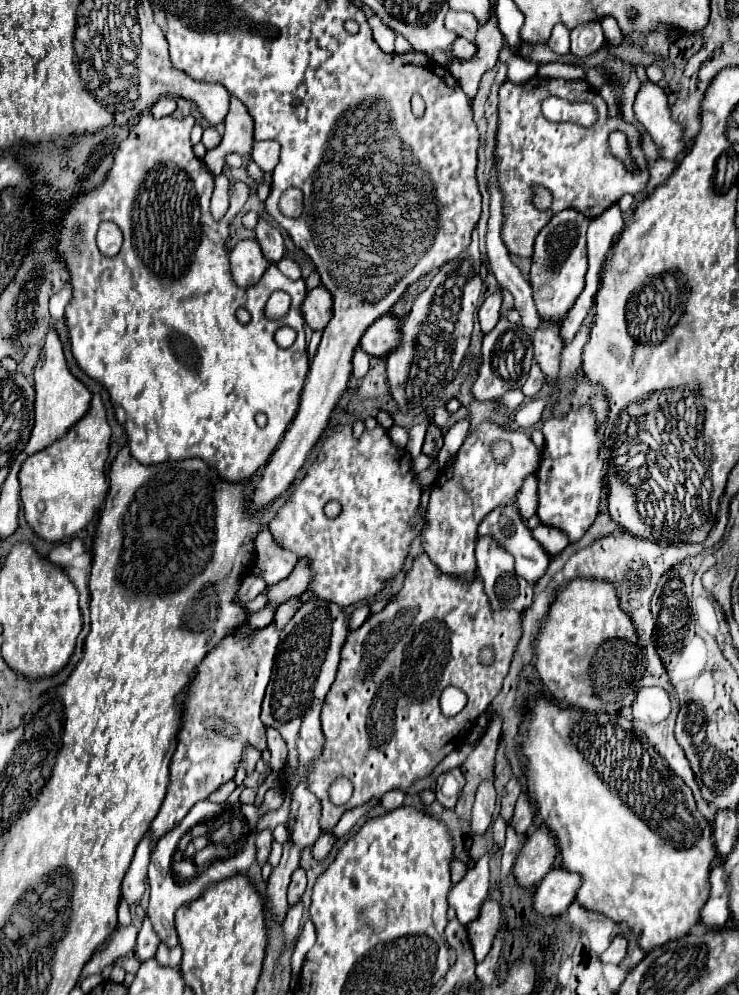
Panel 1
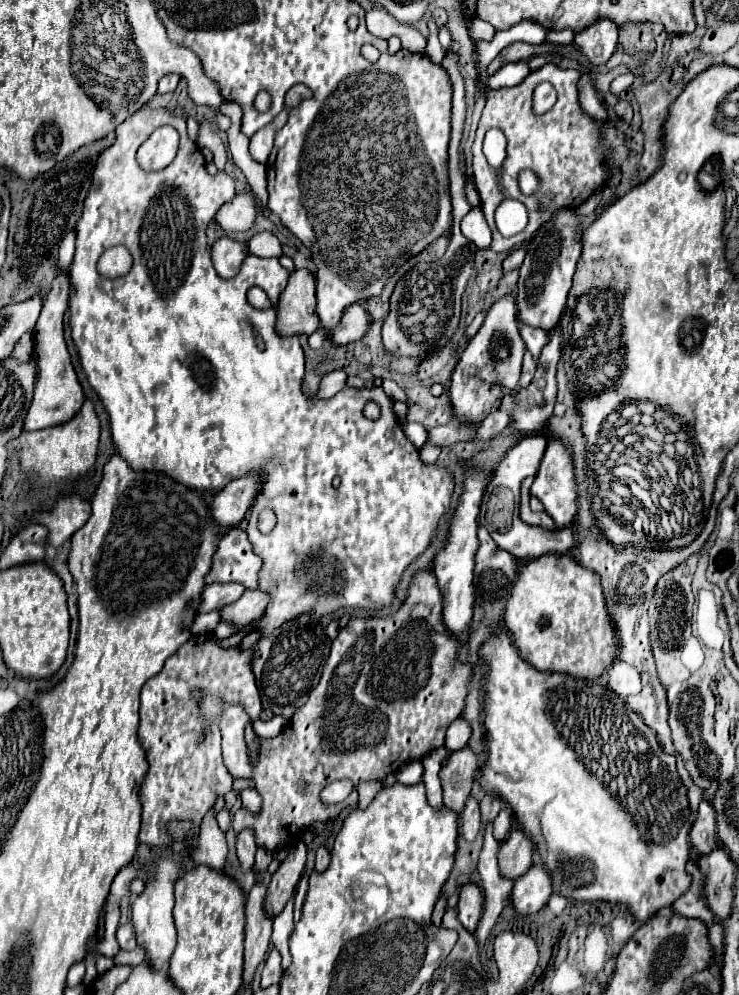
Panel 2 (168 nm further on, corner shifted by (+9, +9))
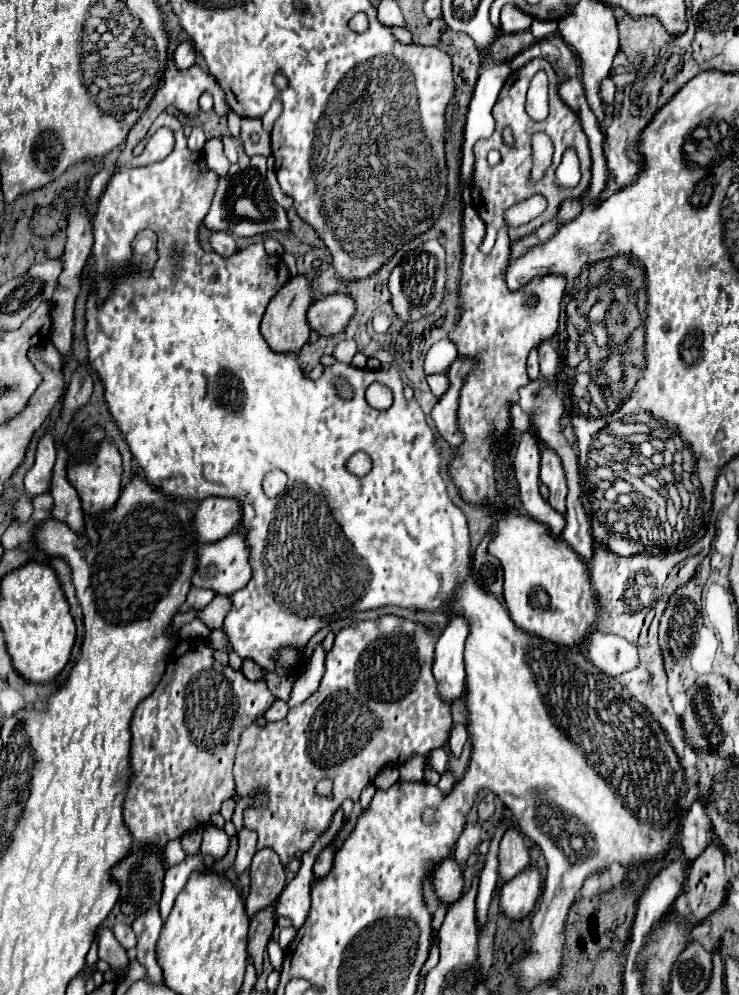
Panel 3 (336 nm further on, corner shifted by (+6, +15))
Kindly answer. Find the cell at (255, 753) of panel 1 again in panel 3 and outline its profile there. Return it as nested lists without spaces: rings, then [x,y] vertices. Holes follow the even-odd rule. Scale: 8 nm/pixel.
[[[380,616],[376,620],[354,622],[354,624],[342,628],[338,632],[332,650],[326,654],[326,672],[324,672],[324,676],[320,680],[320,686],[308,700],[304,700],[300,706],[292,708],[288,712],[288,716],[278,720],[278,722],[268,722],[264,726],[248,726],[248,728],[244,728],[244,732],[240,736],[238,750],[236,750],[236,760],[234,760],[236,792],[238,792],[238,796],[248,796],[256,788],[266,788],[270,792],[270,804],[268,804],[266,810],[244,810],[244,826],[258,832],[258,850],[260,848],[272,848],[280,856],[282,864],[286,864],[290,858],[296,858],[300,852],[304,852],[304,848],[310,848],[312,840],[316,840],[316,836],[320,832],[324,832],[324,828],[328,828],[328,824],[332,820],[332,814],[340,808],[340,804],[346,798],[358,800],[358,796],[364,790],[364,786],[372,784],[372,780],[378,776],[378,772],[384,766],[388,766],[392,762],[398,764],[400,758],[408,760],[410,756],[416,756],[416,754],[428,756],[428,752],[444,746],[444,742],[448,740],[448,730],[452,728],[452,714],[450,714],[452,704],[446,702],[446,700],[442,702],[442,696],[438,694],[436,680],[432,676],[432,660],[434,660],[434,644],[436,644],[436,640],[438,640],[438,634],[436,634],[436,630],[432,626],[426,626],[426,624],[420,624],[420,622],[412,622],[412,620],[406,620],[406,618],[400,618],[400,616]],[[324,778],[332,780],[332,794],[334,794],[332,798],[316,794],[316,784],[320,780],[324,780]]]

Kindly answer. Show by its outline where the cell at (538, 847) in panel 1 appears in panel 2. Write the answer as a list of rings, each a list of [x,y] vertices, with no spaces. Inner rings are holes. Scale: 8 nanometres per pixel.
[[[521,828],[511,830],[499,848],[499,872],[501,876],[515,880],[523,876],[533,864],[533,844]]]

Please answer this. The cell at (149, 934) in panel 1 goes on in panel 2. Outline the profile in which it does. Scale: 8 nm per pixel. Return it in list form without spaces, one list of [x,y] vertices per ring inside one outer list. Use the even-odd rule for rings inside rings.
[[[125,924],[117,928],[117,942],[121,946],[121,950],[135,950],[137,942],[135,942],[135,934],[133,934],[133,926]]]

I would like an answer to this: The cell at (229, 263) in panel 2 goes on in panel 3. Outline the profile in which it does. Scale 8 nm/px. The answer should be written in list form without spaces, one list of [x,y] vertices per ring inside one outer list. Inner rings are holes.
[[[214,232],[212,238],[210,238],[210,244],[212,244],[212,250],[224,258],[232,256],[236,252],[236,242],[230,234],[226,232]]]

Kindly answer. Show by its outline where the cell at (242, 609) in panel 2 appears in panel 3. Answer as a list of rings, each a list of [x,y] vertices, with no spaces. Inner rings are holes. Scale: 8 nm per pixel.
[[[216,596],[200,614],[198,614],[198,618],[208,626],[208,628],[212,628],[212,630],[216,630],[216,628],[222,628],[222,624],[224,624],[224,618],[226,618],[226,614],[232,610],[232,600],[228,598],[228,596]]]

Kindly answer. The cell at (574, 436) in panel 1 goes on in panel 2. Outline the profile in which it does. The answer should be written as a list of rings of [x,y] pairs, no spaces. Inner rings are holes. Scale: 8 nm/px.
[[[549,438],[541,466],[539,466],[535,480],[531,484],[531,494],[543,502],[545,512],[555,520],[557,528],[567,526],[577,514],[577,492],[575,490],[577,490],[577,484],[575,484],[575,474],[573,474],[571,450],[565,442],[557,440],[557,438]]]

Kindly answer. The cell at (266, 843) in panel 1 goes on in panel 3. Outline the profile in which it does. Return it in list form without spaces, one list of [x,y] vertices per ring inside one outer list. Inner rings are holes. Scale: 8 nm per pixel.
[[[242,828],[238,832],[238,840],[240,840],[240,848],[238,848],[234,868],[236,868],[236,874],[242,874],[244,870],[248,870],[254,854],[256,854],[256,832],[248,830],[248,828]]]

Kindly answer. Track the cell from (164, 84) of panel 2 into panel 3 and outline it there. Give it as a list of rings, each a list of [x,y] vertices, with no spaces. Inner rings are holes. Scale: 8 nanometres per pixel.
[[[180,42],[178,48],[174,50],[172,60],[174,60],[178,70],[188,70],[194,64],[194,60],[196,60],[196,52],[194,52],[192,44],[190,42]]]

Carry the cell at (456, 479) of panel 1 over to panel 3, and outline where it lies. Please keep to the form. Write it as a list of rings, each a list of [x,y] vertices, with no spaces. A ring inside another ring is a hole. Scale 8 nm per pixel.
[[[450,612],[448,626],[438,638],[434,652],[434,678],[444,700],[456,700],[466,692],[464,648],[468,634],[468,622],[464,616]]]

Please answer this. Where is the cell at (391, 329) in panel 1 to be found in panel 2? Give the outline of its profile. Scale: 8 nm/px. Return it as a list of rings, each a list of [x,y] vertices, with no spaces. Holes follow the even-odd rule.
[[[353,304],[353,306],[349,306],[349,310],[345,310],[341,322],[333,330],[333,334],[329,334],[329,340],[337,346],[357,342],[359,338],[365,336],[369,324],[371,324],[371,318],[369,318],[367,310],[361,304]]]

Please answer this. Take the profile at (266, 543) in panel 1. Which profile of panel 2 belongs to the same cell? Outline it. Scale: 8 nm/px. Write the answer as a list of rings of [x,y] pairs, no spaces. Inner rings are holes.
[[[231,528],[217,544],[213,566],[205,576],[205,582],[237,582],[245,588],[257,588],[261,564],[263,562],[253,552],[247,534],[241,528]]]

